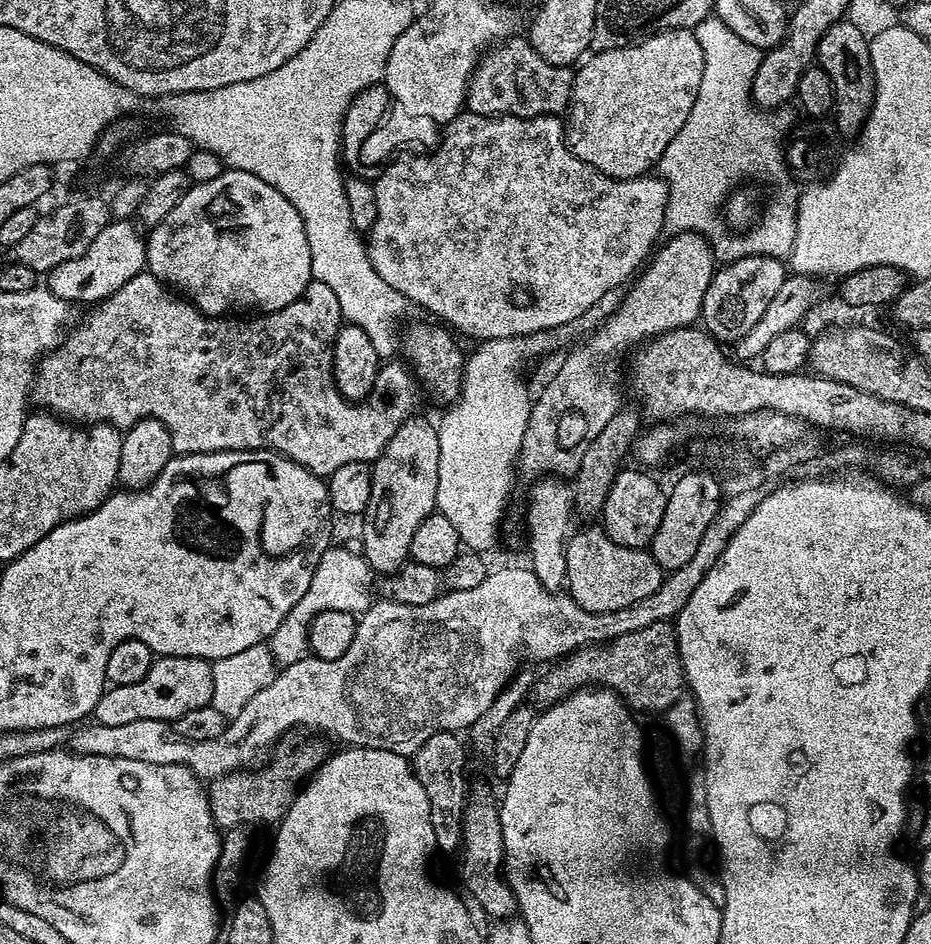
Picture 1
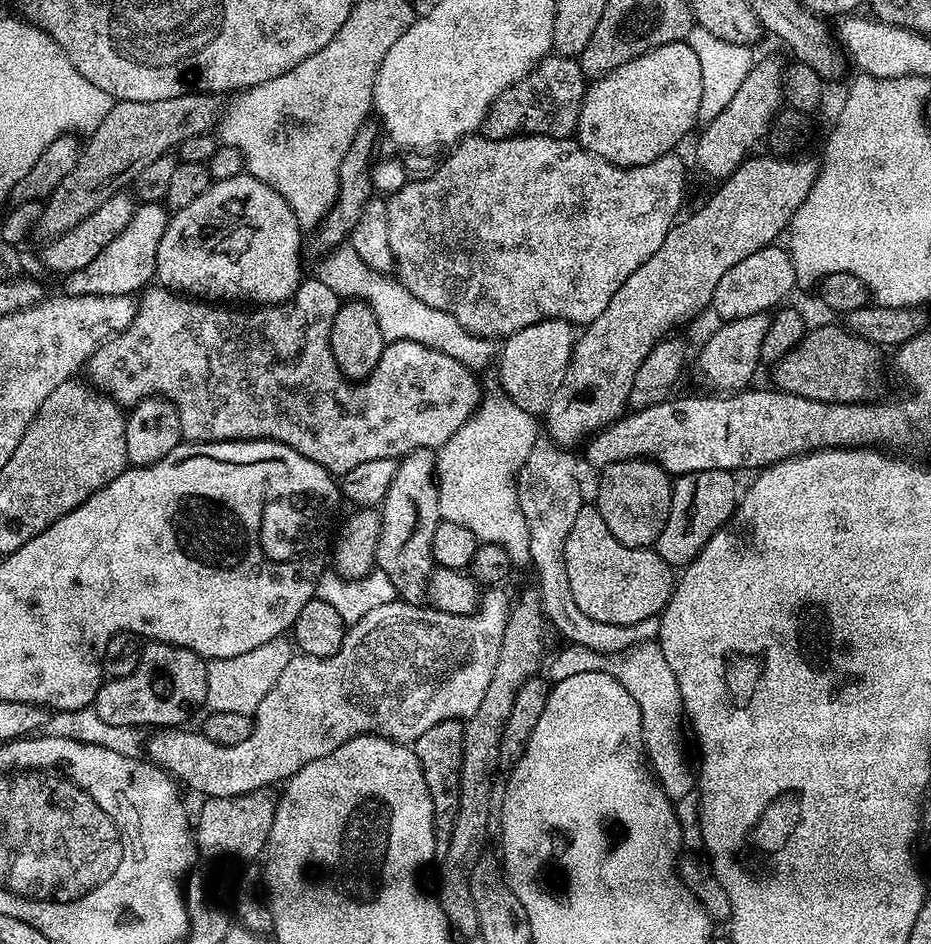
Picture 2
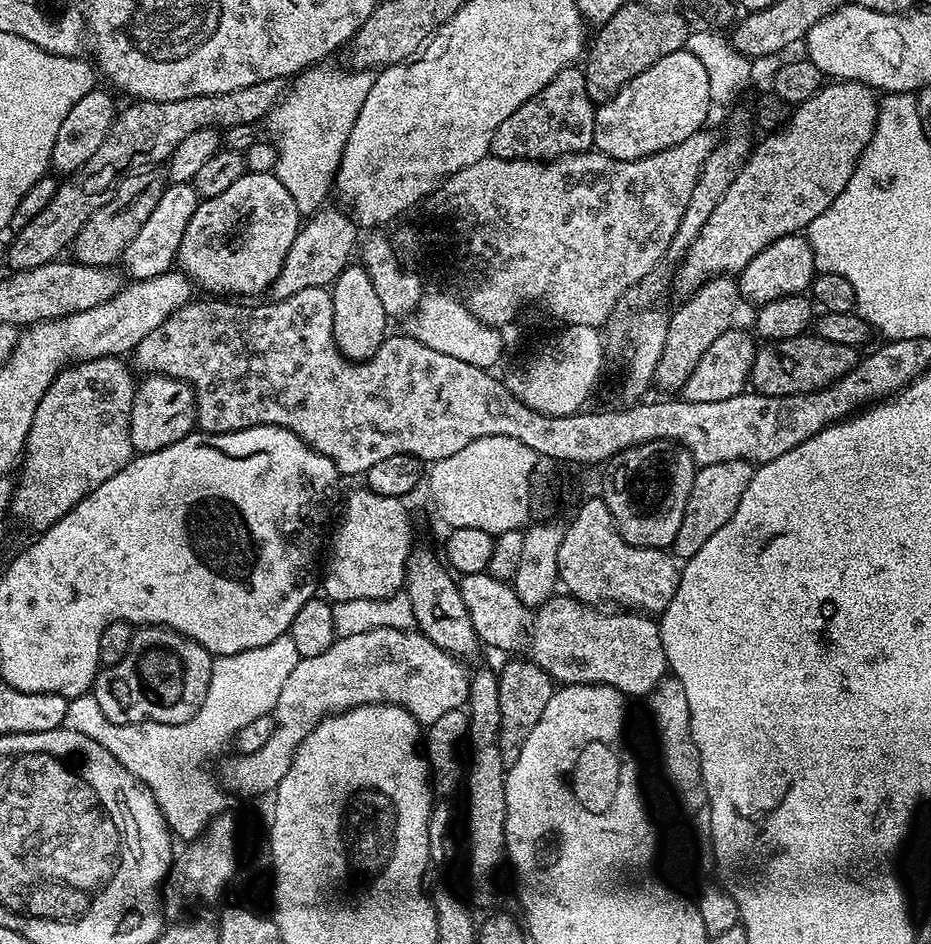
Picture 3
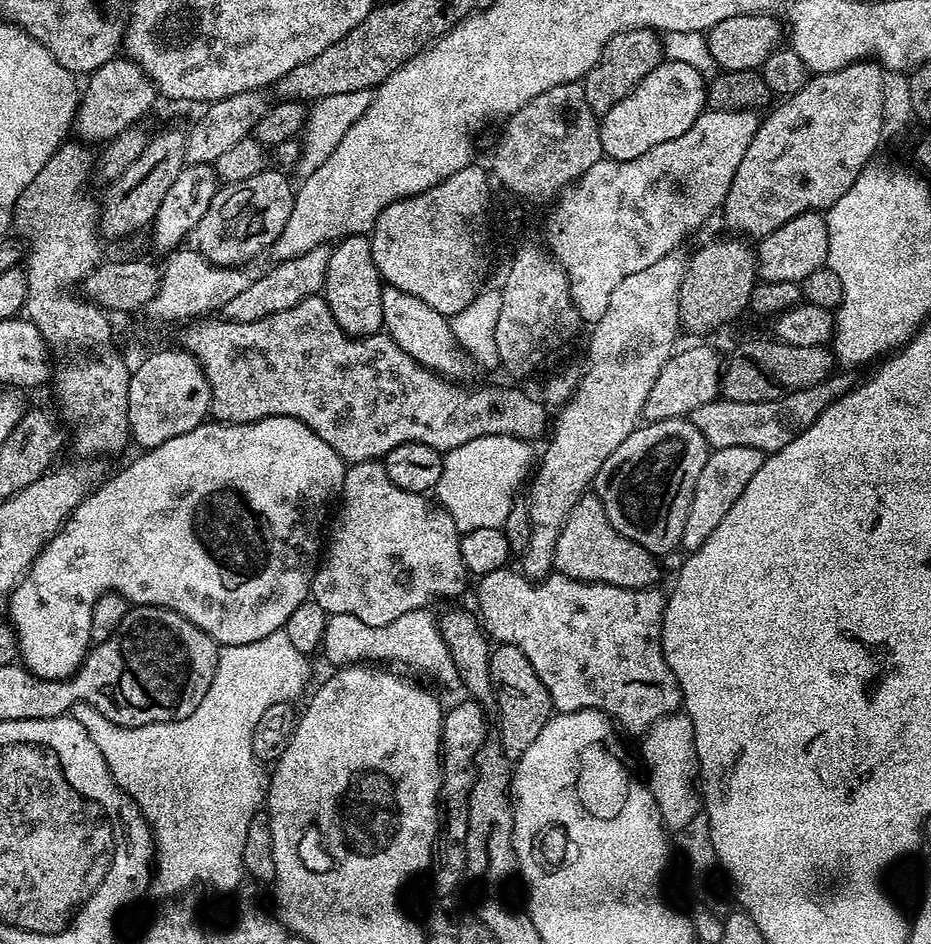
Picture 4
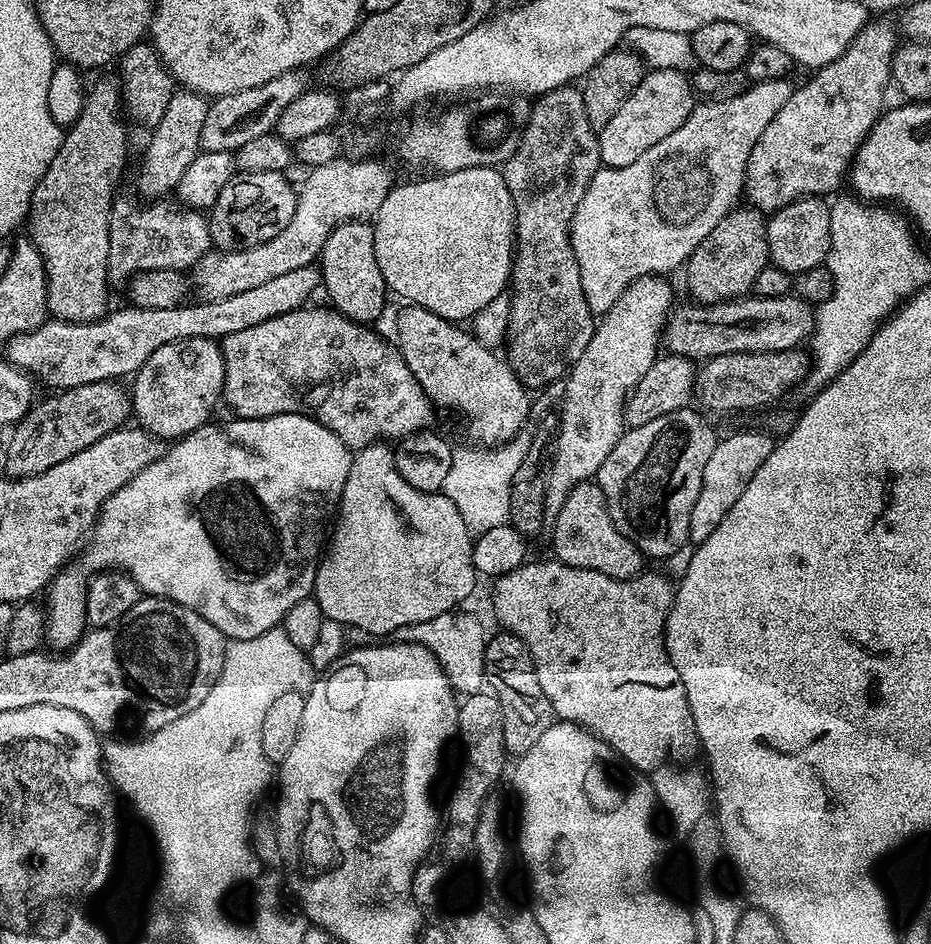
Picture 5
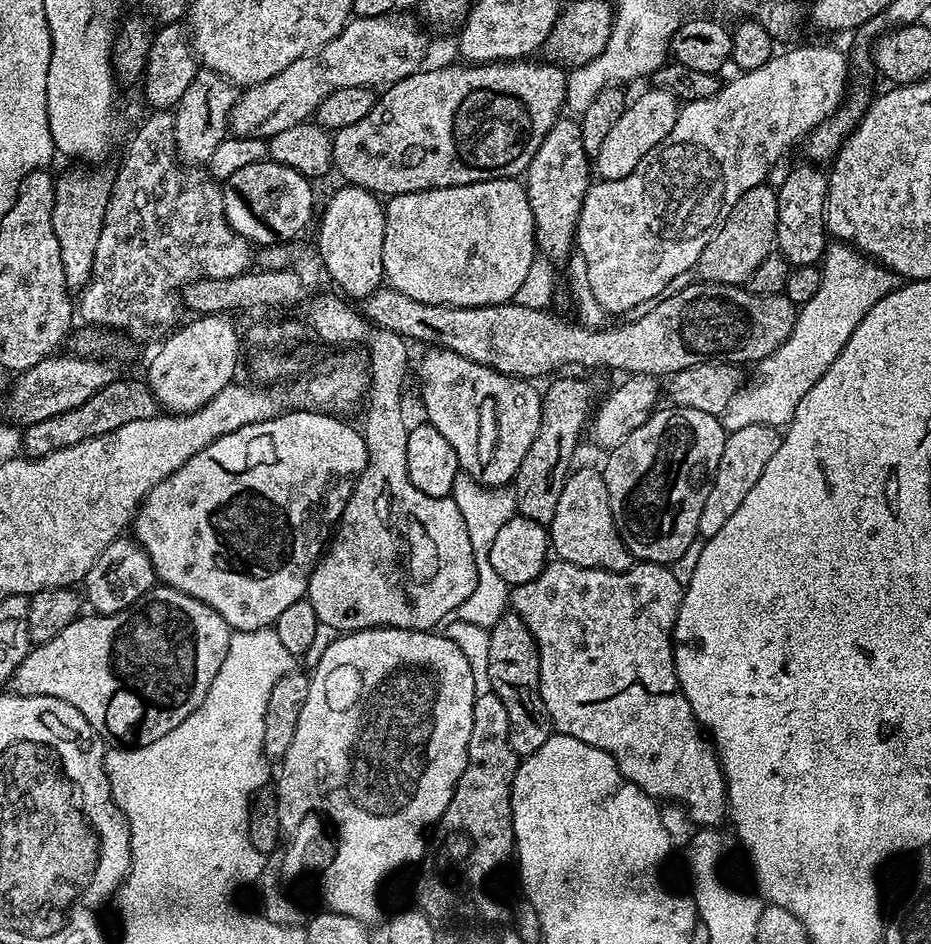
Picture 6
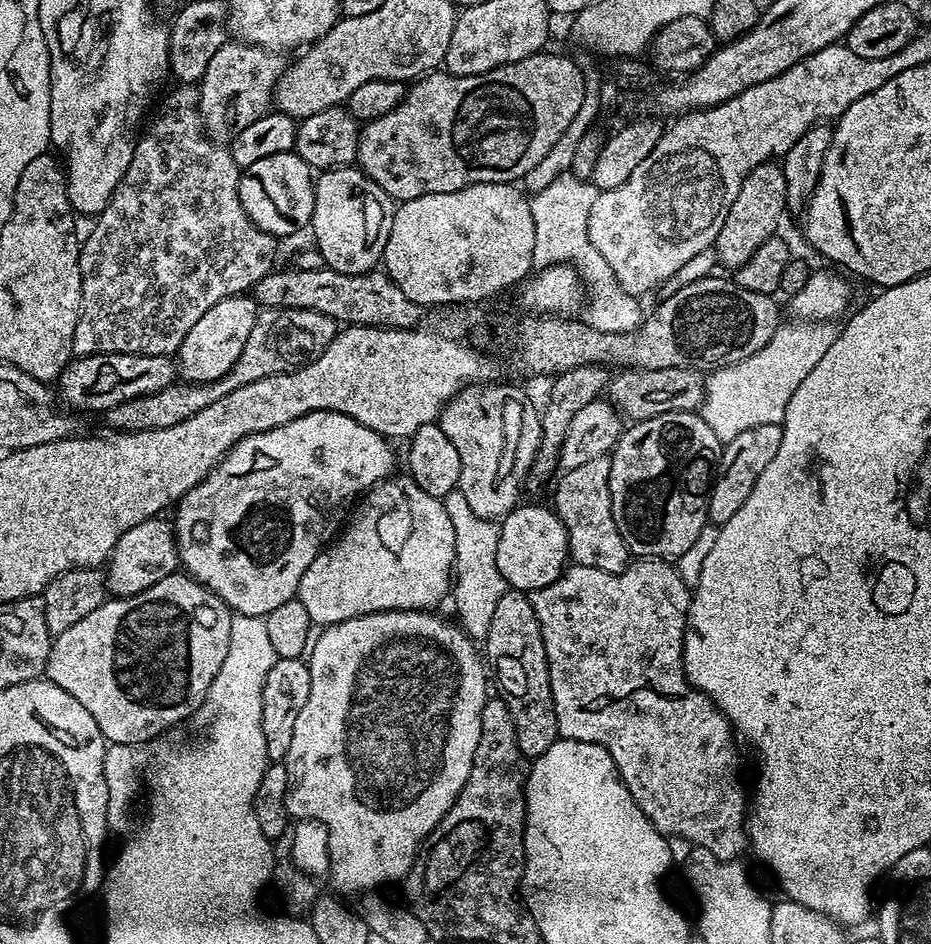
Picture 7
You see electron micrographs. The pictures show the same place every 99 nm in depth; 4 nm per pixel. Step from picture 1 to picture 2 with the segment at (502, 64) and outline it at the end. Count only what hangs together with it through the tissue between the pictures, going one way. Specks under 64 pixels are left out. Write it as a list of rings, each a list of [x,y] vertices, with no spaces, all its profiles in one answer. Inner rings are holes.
[[[559,54],[546,56],[530,75],[518,81],[513,88],[507,88],[492,104],[488,118],[482,125],[483,135],[492,140],[507,140],[509,136],[517,134],[531,134],[533,136],[553,136],[559,140],[571,137],[576,130],[576,123],[582,110],[584,93],[586,91],[586,77],[580,68],[579,59]]]

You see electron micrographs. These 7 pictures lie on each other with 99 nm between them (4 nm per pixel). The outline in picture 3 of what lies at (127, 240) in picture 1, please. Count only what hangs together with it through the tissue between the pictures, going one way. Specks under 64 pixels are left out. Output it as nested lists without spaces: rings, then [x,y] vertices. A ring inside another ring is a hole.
[[[169,183],[165,187],[163,194],[158,198],[158,206],[150,210],[150,218],[142,222],[142,230],[134,234],[134,242],[130,242],[130,246],[126,246],[124,251],[123,271],[125,273],[128,271],[132,280],[154,278],[158,274],[169,271],[176,264],[176,251],[182,240],[182,234],[186,232],[186,222],[190,222],[197,203],[196,189],[191,183]]]

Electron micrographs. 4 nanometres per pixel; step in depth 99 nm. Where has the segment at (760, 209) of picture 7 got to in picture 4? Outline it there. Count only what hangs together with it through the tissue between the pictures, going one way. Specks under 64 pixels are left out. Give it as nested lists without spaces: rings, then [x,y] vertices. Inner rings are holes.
[[[740,238],[728,239],[732,240],[712,240],[688,256],[688,271],[682,278],[682,290],[678,294],[680,322],[685,329],[712,332],[748,308],[750,294],[758,283],[756,253],[753,245],[748,245],[751,243]]]

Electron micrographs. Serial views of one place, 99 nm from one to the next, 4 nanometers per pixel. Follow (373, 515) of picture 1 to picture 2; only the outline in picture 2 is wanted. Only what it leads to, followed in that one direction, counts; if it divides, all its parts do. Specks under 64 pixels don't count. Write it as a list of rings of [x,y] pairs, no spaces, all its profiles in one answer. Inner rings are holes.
[[[419,448],[399,457],[384,503],[379,505],[380,537],[376,547],[376,568],[394,582],[396,596],[406,604],[420,604],[428,591],[434,561],[432,543],[434,530],[442,519],[436,482],[437,453],[430,448]]]

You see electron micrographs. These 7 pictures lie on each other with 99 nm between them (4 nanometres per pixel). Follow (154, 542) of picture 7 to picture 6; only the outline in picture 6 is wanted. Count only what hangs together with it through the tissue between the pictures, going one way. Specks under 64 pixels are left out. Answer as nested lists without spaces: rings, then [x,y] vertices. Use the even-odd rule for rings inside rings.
[[[121,538],[110,542],[102,554],[98,554],[98,562],[90,566],[82,581],[82,596],[93,613],[101,616],[118,614],[127,608],[133,608],[150,589],[157,587],[156,571],[145,554],[144,549],[132,538]]]

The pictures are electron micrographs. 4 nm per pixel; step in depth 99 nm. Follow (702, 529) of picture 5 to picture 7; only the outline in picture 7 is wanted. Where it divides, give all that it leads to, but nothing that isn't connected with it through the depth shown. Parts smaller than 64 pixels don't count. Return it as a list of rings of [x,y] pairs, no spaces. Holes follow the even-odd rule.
[[[779,424],[766,426],[750,426],[750,430],[742,430],[738,438],[727,441],[723,445],[718,471],[712,482],[712,493],[708,495],[708,519],[719,526],[730,522],[742,502],[750,498],[750,490],[754,490],[754,482],[766,465],[778,454],[778,445],[782,443],[782,427]]]

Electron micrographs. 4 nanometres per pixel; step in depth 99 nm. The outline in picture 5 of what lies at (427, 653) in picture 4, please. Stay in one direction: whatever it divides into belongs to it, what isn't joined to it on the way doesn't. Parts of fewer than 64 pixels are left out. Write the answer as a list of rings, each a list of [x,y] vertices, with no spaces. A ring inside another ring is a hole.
[[[464,610],[450,611],[446,614],[438,614],[438,618],[430,622],[418,622],[411,624],[409,628],[401,628],[398,636],[401,641],[421,644],[423,648],[431,650],[440,665],[444,667],[444,672],[448,675],[448,681],[452,683],[453,689],[461,697],[473,696],[485,691],[484,645],[486,635],[484,636],[484,624],[478,617],[467,616]]]

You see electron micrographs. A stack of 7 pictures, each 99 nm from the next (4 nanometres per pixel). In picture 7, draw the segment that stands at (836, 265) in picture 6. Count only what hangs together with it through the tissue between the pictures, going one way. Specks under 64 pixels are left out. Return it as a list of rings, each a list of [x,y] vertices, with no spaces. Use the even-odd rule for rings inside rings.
[[[832,322],[791,323],[781,323],[774,338],[770,338],[758,354],[750,354],[750,358],[742,358],[742,362],[717,367],[713,371],[716,373],[707,377],[702,415],[720,441],[738,438],[738,434],[750,430],[750,426],[783,425],[786,406],[790,398],[794,398],[794,390],[802,386],[802,378],[806,378],[806,374],[818,366],[822,354],[830,350],[838,331]]]

